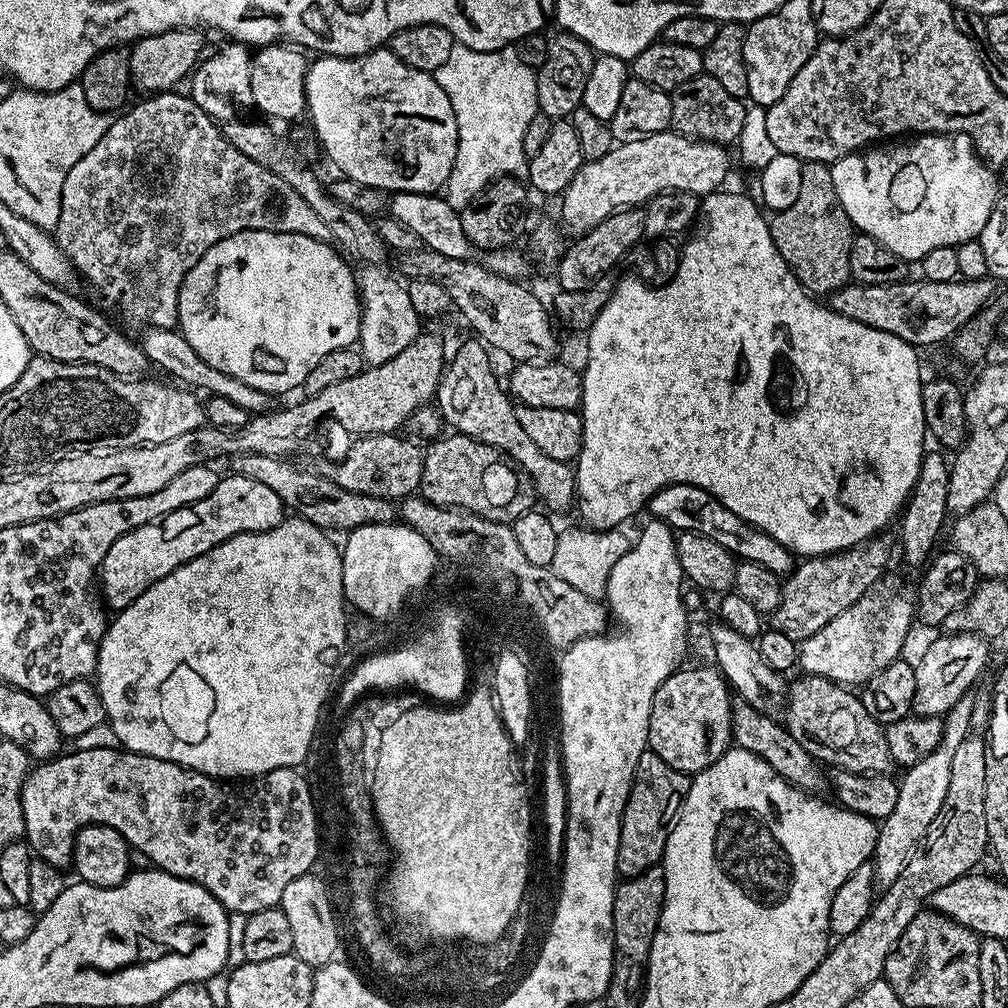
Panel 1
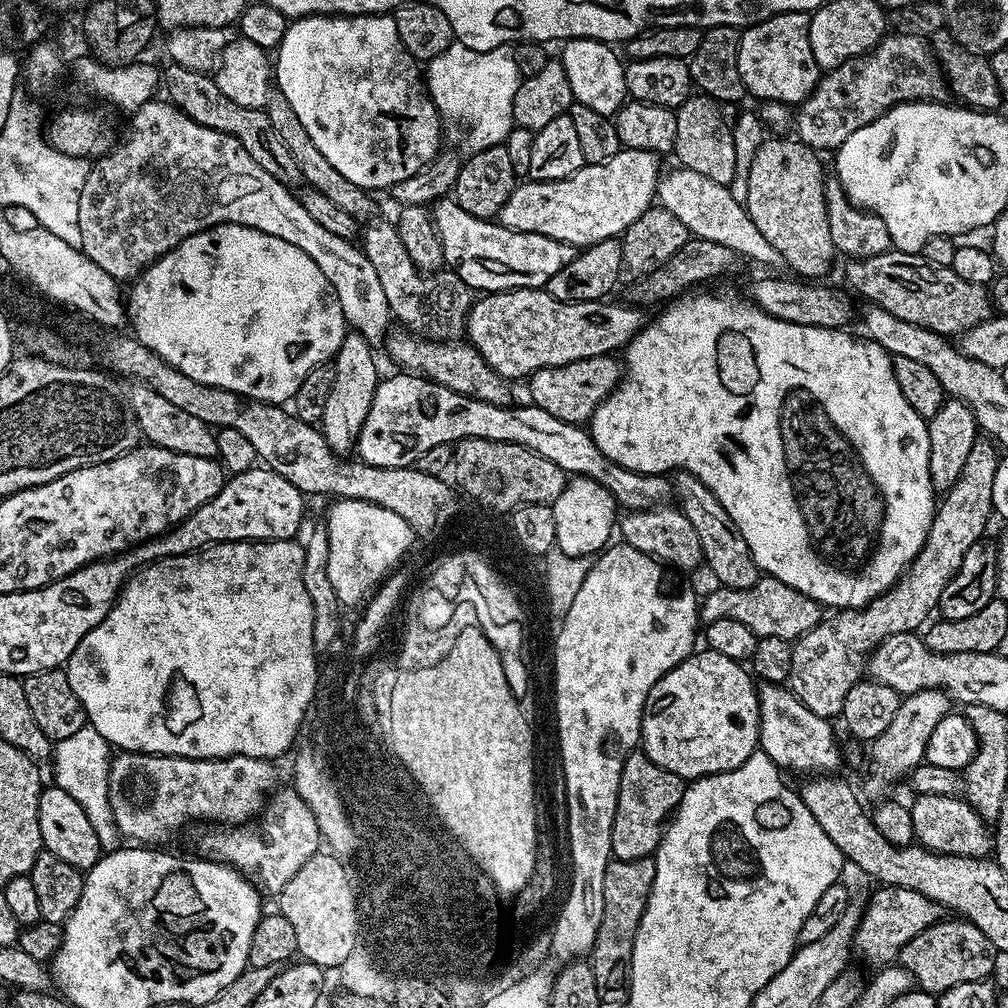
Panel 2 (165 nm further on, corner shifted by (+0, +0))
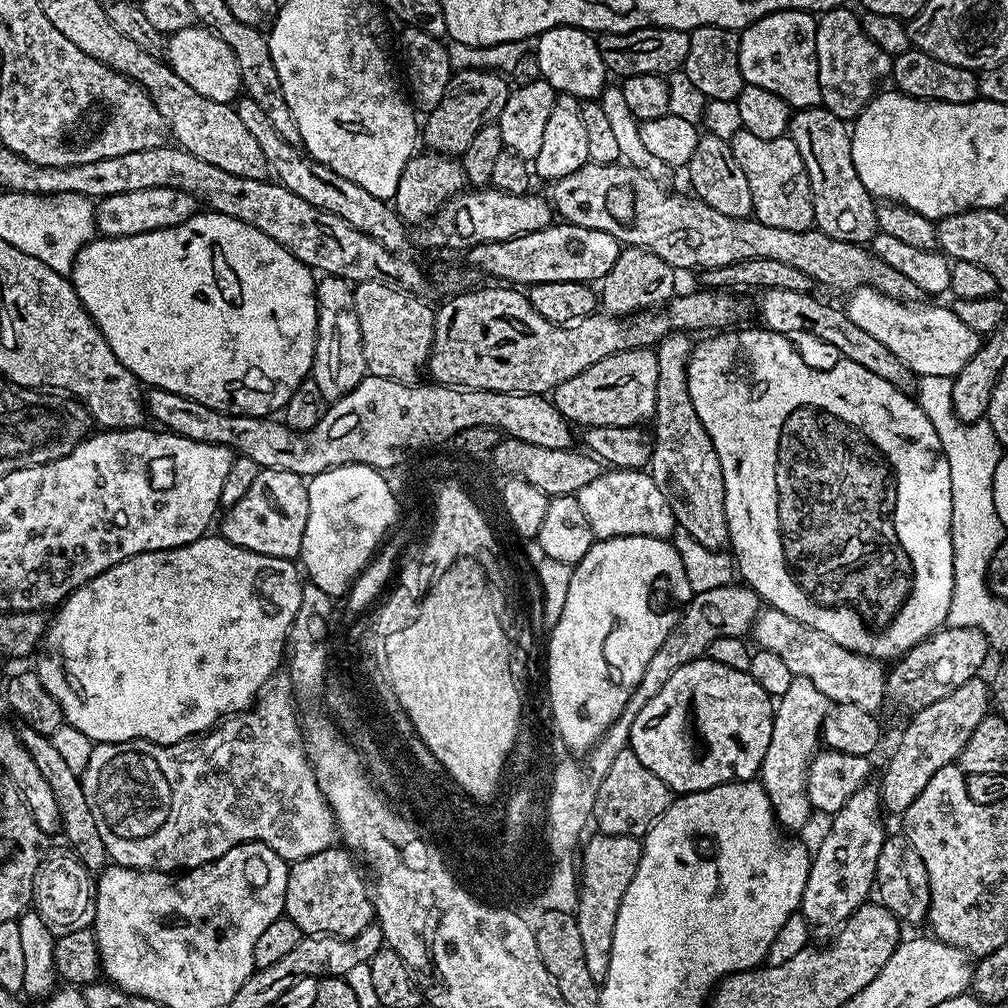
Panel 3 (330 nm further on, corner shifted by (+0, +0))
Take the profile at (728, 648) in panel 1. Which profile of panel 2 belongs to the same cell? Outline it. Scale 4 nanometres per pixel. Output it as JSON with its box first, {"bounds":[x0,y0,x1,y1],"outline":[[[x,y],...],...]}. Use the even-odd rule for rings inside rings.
{"bounds":[758,683,840,774],"outline":[[[761,683],[758,688],[760,698],[760,742],[762,751],[781,770],[808,772],[804,774],[832,774],[840,764],[840,748],[832,733],[831,719],[806,710],[802,702],[784,684]]]}

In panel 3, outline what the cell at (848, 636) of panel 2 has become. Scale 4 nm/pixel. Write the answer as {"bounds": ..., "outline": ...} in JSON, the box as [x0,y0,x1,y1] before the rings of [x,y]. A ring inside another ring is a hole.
{"bounds":[758,676,829,829],"outline":[[[793,676],[786,694],[775,701],[770,746],[766,746],[766,758],[760,764],[758,779],[770,798],[776,823],[781,829],[804,828],[808,824],[808,815],[813,815],[814,809],[808,800],[808,767],[816,758],[822,740],[820,728],[829,707],[826,694],[822,694],[814,682],[801,676]]]}

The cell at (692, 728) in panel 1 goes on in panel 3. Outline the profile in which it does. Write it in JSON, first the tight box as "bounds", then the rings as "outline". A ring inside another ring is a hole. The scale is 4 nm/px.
{"bounds":[628,658,773,793],"outline":[[[699,658],[674,670],[658,694],[642,707],[642,712],[634,719],[628,743],[632,752],[638,754],[638,762],[642,762],[642,766],[646,766],[646,770],[650,770],[650,774],[658,774],[658,778],[662,778],[662,782],[666,782],[666,786],[672,789],[673,793],[701,792],[707,788],[716,788],[719,784],[730,784],[733,780],[751,780],[759,773],[760,764],[766,758],[766,746],[770,746],[773,711],[773,697],[768,696],[766,690],[762,690],[762,686],[758,686],[758,682],[754,682],[754,678],[747,672],[730,670],[730,666],[722,666],[713,660]]]}

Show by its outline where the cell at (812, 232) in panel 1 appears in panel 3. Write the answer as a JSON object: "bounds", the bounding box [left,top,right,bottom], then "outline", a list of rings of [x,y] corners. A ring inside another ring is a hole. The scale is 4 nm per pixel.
{"bounds":[730,130,814,232],"outline":[[[743,130],[734,134],[730,141],[732,153],[750,182],[750,198],[755,219],[766,226],[778,226],[778,230],[805,232],[814,224],[814,206],[810,178],[806,174],[806,162],[798,154],[791,135],[778,138],[758,138]]]}

